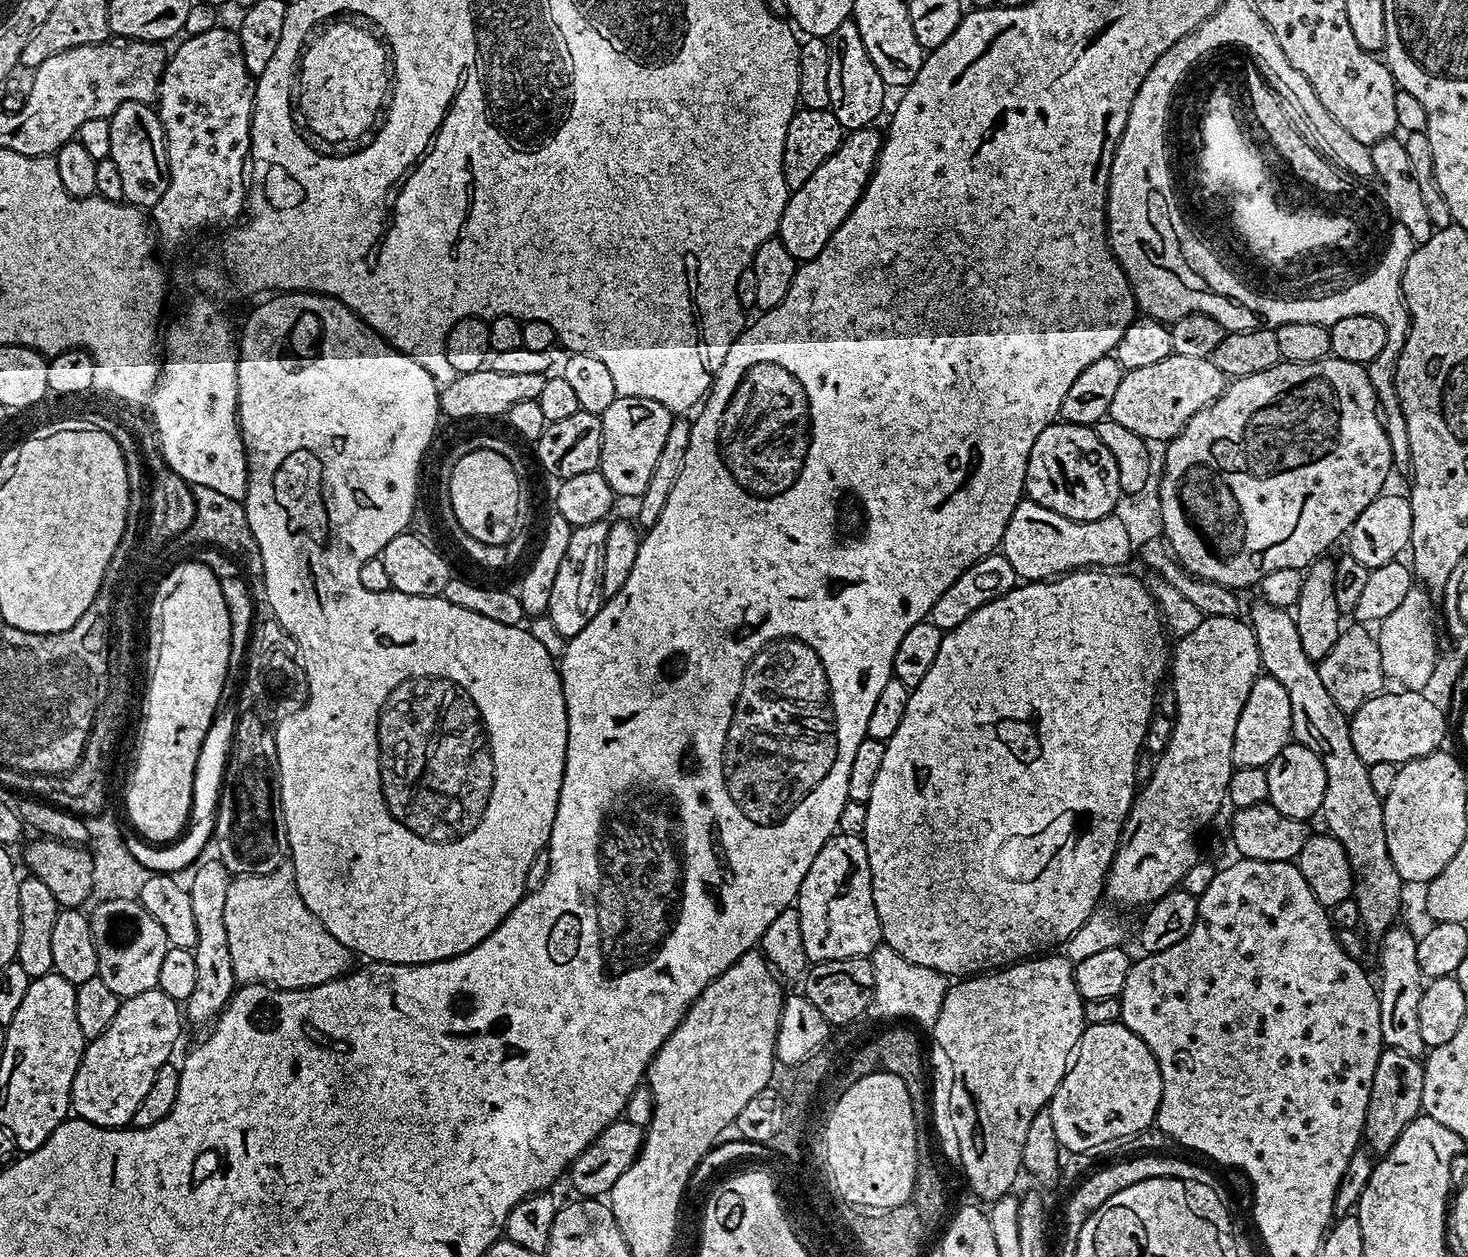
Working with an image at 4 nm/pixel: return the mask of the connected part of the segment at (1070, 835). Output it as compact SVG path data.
M1077 570L1077 571L1075 571L1075 572L1067 572L1067 573L1066 573L1066 575L1065 575L1065 576L1058 576L1058 577L1056 577L1056 579L1055 579L1055 580L1037 580L1037 581L1035 581L1035 582L1024 582L1024 583L1021 583L1021 584L1020 584L1020 585L1019 585L1019 586L1017 586L1017 587L1014 587L1014 588L1012 588L1012 589L1011 589L1011 590L1009 590L1009 592L1008 592L1008 593L1006 593L1006 594L1005 594L1005 595L1004 595L1004 596L1003 596L1003 597L1002 597L1002 598L998 598L998 599L997 599L997 600L995 600L995 601L994 601L994 602L990 602L990 603L989 603L989 604L987 604L987 605L986 605L986 606L982 606L982 610L974 610L974 614L970 614L970 618L966 618L966 622L962 622L962 626L954 626L954 627L953 627L953 628L951 628L951 630L949 630L949 632L945 632L945 634L944 634L944 637L943 637L943 638L942 638L942 646L938 646L938 658L934 658L934 666L930 666L930 671L928 671L928 673L927 673L927 674L926 674L926 678L922 678L922 682L918 682L918 686L917 686L917 687L916 687L916 688L913 688L913 689L911 689L911 691L909 691L909 693L908 693L908 701L907 701L907 702L906 702L906 714L902 714L902 723L901 723L901 724L900 724L900 725L898 725L898 730L894 730L894 734L893 734L893 735L892 735L892 736L891 736L891 737L890 737L890 739L889 739L889 740L888 740L888 741L886 741L886 743L885 743L885 745L884 745L884 753L883 753L883 754L882 754L882 770L878 770L878 778L877 778L877 780L876 780L876 781L874 781L874 790L870 790L870 798L869 798L869 799L868 799L868 802L867 802L867 806L868 806L868 809L867 809L867 810L866 810L866 830L865 830L865 831L864 831L864 834L863 834L863 837L862 837L862 839L863 839L863 841L864 841L864 845L865 845L865 846L866 846L866 854L867 854L867 855L868 855L868 861L869 861L869 862L870 862L870 874L871 874L871 875L872 875L872 897L873 897L873 898L874 898L874 910L878 910L878 922L879 922L879 923L880 923L880 934L881 934L881 937L882 937L882 940L883 940L883 943L886 943L886 944L888 944L888 945L890 945L890 947L892 947L892 948L893 948L893 949L894 949L894 951L896 951L896 952L897 952L897 953L898 953L898 954L902 954L902 958L906 958L906 962L914 962L914 963L915 963L915 964L917 964L917 965L918 965L918 966L926 966L926 967L927 967L927 968L929 968L929 969L930 969L930 970L934 970L934 971L935 971L935 972L941 972L941 973L942 973L942 975L943 975L943 976L947 976L947 977L949 977L949 978L971 978L971 977L973 977L973 976L975 976L975 975L977 975L977 974L987 974L987 973L989 973L989 972L991 972L991 971L993 971L993 970L999 970L999 969L1001 969L1001 968L1007 968L1007 967L1008 967L1008 965L1009 965L1009 964L1014 964L1014 963L1017 963L1017 962L1019 962L1019 961L1021 961L1021 960L1026 960L1026 959L1029 959L1029 958L1035 958L1035 957L1037 957L1037 956L1039 956L1039 955L1041 955L1041 954L1044 954L1044 953L1047 953L1047 952L1048 952L1048 951L1049 951L1049 950L1052 950L1052 949L1055 949L1055 948L1052 948L1052 947L1054 947L1054 946L1055 946L1055 944L1056 944L1056 947L1057 947L1057 946L1060 946L1060 945L1063 945L1063 943L1064 943L1064 941L1066 941L1066 940L1068 940L1068 939L1069 939L1069 938L1070 938L1070 937L1071 937L1071 936L1072 936L1072 935L1074 935L1074 934L1075 934L1075 933L1076 933L1076 931L1077 931L1077 930L1078 930L1078 926L1082 926L1082 922L1086 922L1086 921L1087 921L1087 920L1088 920L1088 919L1089 919L1089 918L1090 918L1090 914L1091 914L1091 913L1092 913L1092 912L1095 912L1095 911L1096 911L1096 909L1097 909L1097 907L1098 907L1098 905L1099 905L1099 904L1100 904L1100 903L1101 903L1101 900L1102 900L1102 897L1103 897L1103 896L1104 896L1104 881L1105 881L1105 880L1107 880L1107 878L1108 878L1108 868L1109 868L1109 867L1110 867L1110 865L1112 865L1112 859L1113 859L1113 858L1114 858L1114 854L1115 854L1115 853L1116 853L1116 847L1117 847L1117 846L1118 846L1118 842L1119 842L1119 841L1120 841L1120 832L1121 832L1121 831L1122 831L1122 829L1123 829L1123 828L1124 828L1124 823L1125 823L1125 822L1126 822L1126 818L1127 818L1127 817L1128 817L1128 811L1129 811L1129 810L1130 810L1130 806L1131 806L1131 805L1132 805L1132 799L1134 799L1134 798L1135 798L1135 797L1136 797L1136 794L1137 794L1137 791L1138 791L1138 785L1137 785L1137 782L1136 782L1136 780L1135 780L1135 764L1136 764L1136 763L1137 763L1137 762L1138 762L1138 760L1139 760L1139 758L1140 758L1140 756L1141 756L1141 755L1142 755L1142 749L1143 749L1143 748L1144 748L1144 747L1145 747L1145 745L1144 745L1144 739L1146 739L1146 737L1147 737L1147 734L1148 734L1148 727L1149 727L1149 724L1151 724L1151 722L1152 722L1152 721L1153 721L1153 719L1154 719L1154 713L1152 713L1152 695L1154 695L1154 694L1155 694L1155 692L1156 692L1156 683L1158 683L1158 682L1159 682L1159 680L1160 680L1160 675L1162 675L1162 674L1163 674L1163 672L1164 672L1164 675L1165 675L1165 673L1167 673L1167 672L1168 672L1168 671L1169 671L1169 668L1170 668L1170 640L1169 640L1169 637L1168 637L1168 636L1167 636L1167 635L1166 635L1166 629L1165 629L1165 627L1164 627L1164 623L1163 623L1163 621L1162 621L1162 618L1161 618L1161 616L1160 616L1160 614L1159 614L1159 609L1158 609L1158 608L1157 608L1157 607L1156 607L1156 604L1155 604L1155 603L1154 603L1154 602L1153 602L1153 598L1152 598L1152 596L1151 596L1151 595L1149 595L1149 593L1148 593L1148 588L1147 588L1147 585L1146 585L1146 584L1145 584L1145 581L1144 581L1144 580L1143 580L1143 579L1141 579L1141 580L1139 580L1139 578L1138 578L1138 577L1136 577L1136 576L1127 576L1127 574L1126 574L1126 573L1127 573L1127 571L1124 571L1124 570Z

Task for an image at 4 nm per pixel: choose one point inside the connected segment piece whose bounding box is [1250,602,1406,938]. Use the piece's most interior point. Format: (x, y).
(1354, 815)

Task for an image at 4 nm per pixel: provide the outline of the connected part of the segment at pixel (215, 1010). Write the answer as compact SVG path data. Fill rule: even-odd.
M210 856L210 859L199 863L197 876L195 876L192 887L188 888L190 904L193 907L194 930L196 931L196 946L192 949L194 954L194 970L198 975L194 979L198 982L194 985L194 994L186 1001L186 1016L196 1024L211 1025L219 1016L220 1011L228 1005L228 999L238 987L238 981L234 974L234 966L230 962L230 942L226 938L226 893L232 881L232 875L222 865L219 857Z

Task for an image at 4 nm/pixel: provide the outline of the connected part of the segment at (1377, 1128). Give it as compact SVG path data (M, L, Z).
M1385 1047L1378 1058L1378 1066L1374 1066L1374 1082L1370 1086L1370 1102L1366 1106L1366 1122L1364 1123L1363 1143L1373 1153L1383 1154L1389 1152L1398 1142L1398 1134L1410 1126L1413 1118L1422 1112L1422 1074L1423 1063L1417 1057L1401 1052L1398 1048Z

